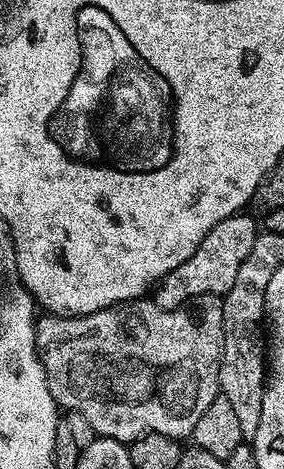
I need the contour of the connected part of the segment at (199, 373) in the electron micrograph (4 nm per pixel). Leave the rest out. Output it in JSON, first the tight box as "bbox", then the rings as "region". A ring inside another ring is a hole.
{"bbox":[36,294,224,444],"region":[[[203,294],[197,298],[190,298],[184,305],[167,310],[156,305],[155,301],[147,297],[133,298],[130,302],[120,302],[116,306],[107,306],[98,312],[89,314],[73,314],[61,316],[59,314],[45,313],[36,320],[36,355],[40,357],[40,363],[44,365],[46,380],[50,392],[54,396],[57,407],[65,411],[73,410],[82,412],[86,420],[90,420],[90,428],[96,430],[102,438],[113,438],[125,444],[131,444],[143,434],[161,434],[177,440],[189,437],[202,417],[202,412],[210,408],[210,400],[214,400],[220,393],[220,354],[224,350],[224,317],[222,316],[223,301],[217,295]]]}

